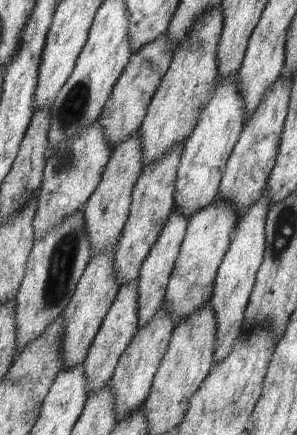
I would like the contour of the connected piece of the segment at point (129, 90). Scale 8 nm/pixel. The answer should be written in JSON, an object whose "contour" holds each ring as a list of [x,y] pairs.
{"contour":[[[165,35],[145,45],[131,57],[128,67],[116,82],[112,95],[99,119],[103,129],[106,130],[107,140],[114,149],[143,127],[149,105],[154,99],[163,77],[171,67],[176,50],[176,47],[171,45],[171,40]]]}

